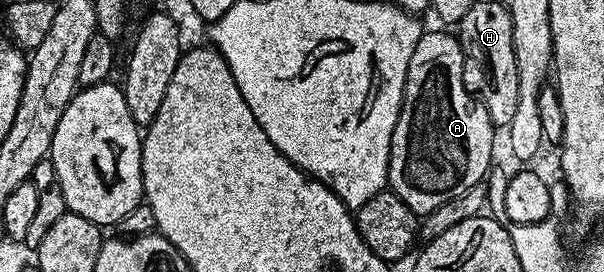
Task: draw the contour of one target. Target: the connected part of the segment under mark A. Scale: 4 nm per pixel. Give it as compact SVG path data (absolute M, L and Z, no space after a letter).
M439 29L432 30L429 34L428 31L421 33L418 44L414 48L414 56L410 56L410 68L406 72L406 84L404 85L404 99L402 100L402 108L398 116L398 124L392 133L392 147L390 148L390 160L388 161L388 186L392 193L397 194L418 216L428 214L434 208L446 204L446 200L454 200L458 196L462 196L462 192L481 185L485 181L483 179L484 173L487 172L488 165L492 162L492 133L494 133L494 127L483 101L476 99L475 102L468 95L467 88L464 87L464 65L466 65L466 59L464 50L460 47L459 37L447 29Z

